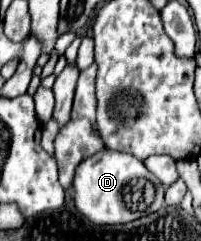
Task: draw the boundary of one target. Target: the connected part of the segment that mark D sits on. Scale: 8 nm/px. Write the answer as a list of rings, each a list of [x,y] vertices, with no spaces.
[[[104,149],[82,161],[74,173],[72,199],[74,207],[94,225],[120,225],[154,213],[164,203],[166,187],[130,153]]]

